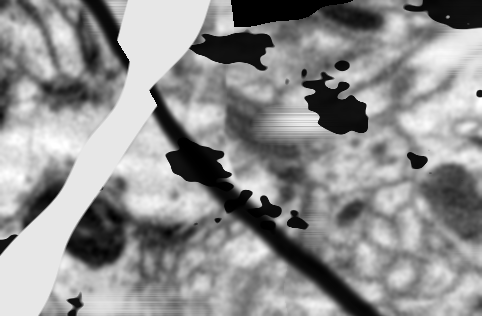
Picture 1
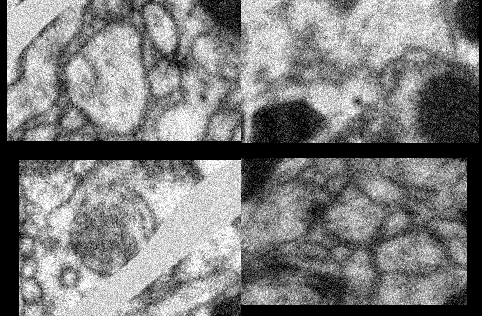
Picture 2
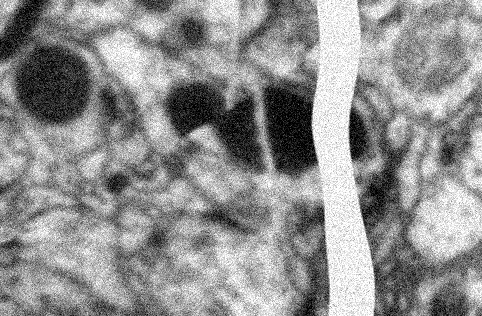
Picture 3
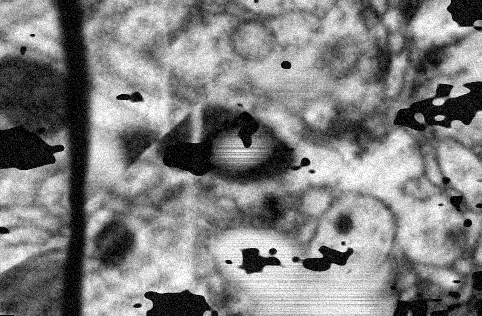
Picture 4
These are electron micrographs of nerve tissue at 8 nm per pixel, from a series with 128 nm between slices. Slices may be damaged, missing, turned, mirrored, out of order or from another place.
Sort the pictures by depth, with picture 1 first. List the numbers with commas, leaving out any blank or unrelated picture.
1, 4, 3, 2

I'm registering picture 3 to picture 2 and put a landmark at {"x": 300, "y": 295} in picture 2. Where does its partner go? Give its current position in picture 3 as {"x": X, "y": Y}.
{"x": 202, "y": 251}

